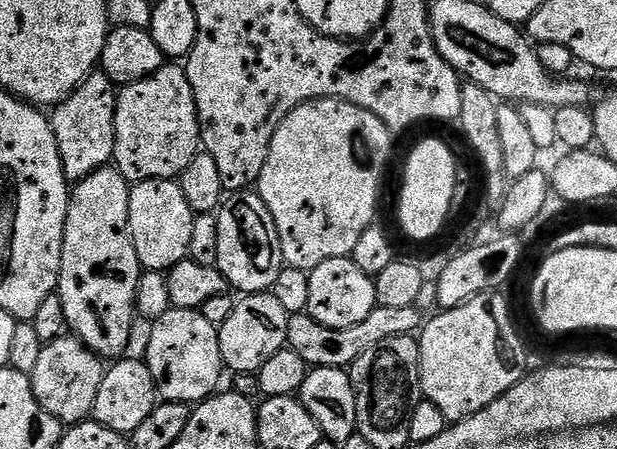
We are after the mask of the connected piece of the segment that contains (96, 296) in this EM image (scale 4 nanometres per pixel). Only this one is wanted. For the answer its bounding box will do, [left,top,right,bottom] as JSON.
[56,165,144,360]

